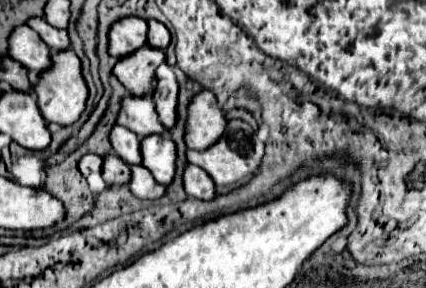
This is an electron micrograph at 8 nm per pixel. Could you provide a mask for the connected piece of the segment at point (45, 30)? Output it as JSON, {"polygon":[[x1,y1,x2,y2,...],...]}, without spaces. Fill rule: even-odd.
{"polygon":[[33,16,31,20,27,20,27,26,31,26,31,28,41,36,41,40,51,48,51,52,59,52,59,50,69,48,67,30,57,30,57,28,49,26,49,24,45,22,45,18]]}

